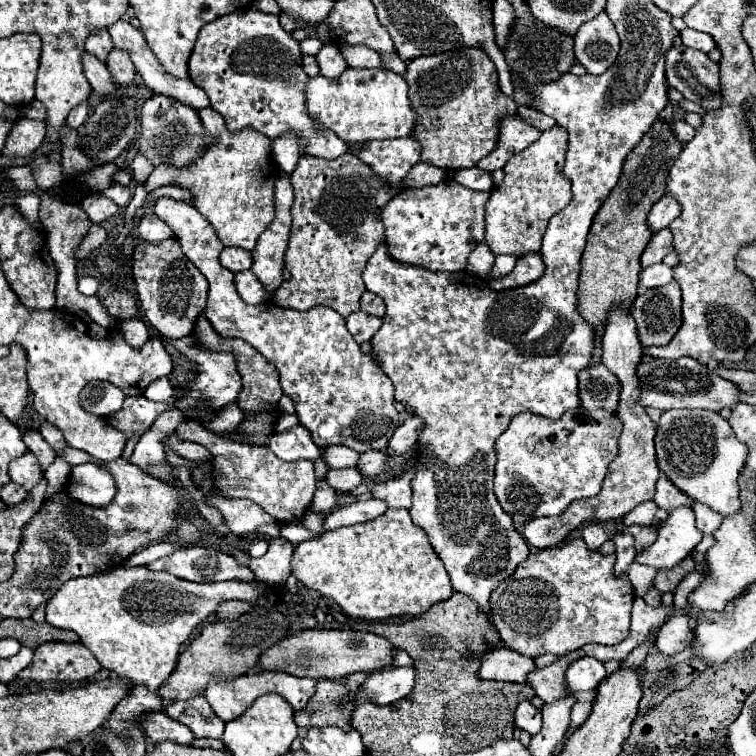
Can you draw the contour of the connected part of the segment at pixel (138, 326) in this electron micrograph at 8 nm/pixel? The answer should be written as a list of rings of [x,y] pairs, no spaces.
[[[140,318],[124,320],[124,322],[120,324],[120,330],[122,330],[124,340],[126,340],[130,346],[134,346],[134,348],[140,348],[140,346],[146,342],[146,338],[150,338],[150,330],[148,330],[148,326],[146,326]]]

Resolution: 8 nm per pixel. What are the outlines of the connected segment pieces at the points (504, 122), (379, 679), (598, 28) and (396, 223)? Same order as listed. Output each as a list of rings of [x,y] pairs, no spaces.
[[[508,114],[500,120],[498,124],[498,146],[494,152],[490,152],[490,156],[484,156],[476,168],[482,170],[496,170],[496,168],[504,168],[504,164],[508,162],[508,158],[512,158],[512,154],[522,152],[524,148],[528,148],[532,142],[536,142],[540,138],[540,130],[534,128],[530,122],[526,122],[520,114]]]
[[[414,666],[404,668],[390,668],[390,670],[378,670],[368,676],[368,680],[362,684],[368,698],[374,704],[392,704],[394,700],[400,700],[408,696],[414,688]]]
[[[606,12],[580,26],[574,36],[576,60],[588,70],[588,74],[604,74],[618,56],[620,38]]]
[[[454,180],[402,190],[382,210],[388,254],[402,264],[418,264],[434,272],[460,272],[466,268],[466,272],[486,278],[496,258],[484,244],[484,204],[488,198],[490,192],[474,192]]]

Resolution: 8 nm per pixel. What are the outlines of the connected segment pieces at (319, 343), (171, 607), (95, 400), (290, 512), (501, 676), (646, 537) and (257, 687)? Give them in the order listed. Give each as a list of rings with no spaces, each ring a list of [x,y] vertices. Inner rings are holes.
[[[170,198],[156,200],[152,212],[174,230],[186,258],[206,276],[210,284],[206,318],[214,330],[222,338],[246,340],[276,366],[280,386],[296,404],[300,424],[308,428],[314,444],[320,448],[342,444],[358,452],[384,450],[400,420],[400,414],[394,408],[394,386],[386,374],[382,374],[376,360],[362,354],[360,344],[354,342],[344,318],[326,306],[300,312],[280,308],[272,302],[256,306],[242,302],[234,286],[234,274],[218,260],[224,244],[218,240],[210,222],[206,222],[194,206]]]
[[[120,566],[98,576],[66,582],[48,600],[46,622],[56,628],[74,630],[82,644],[98,658],[102,668],[110,668],[130,682],[124,702],[118,702],[106,722],[110,730],[126,738],[128,722],[136,722],[146,712],[162,708],[162,698],[156,692],[174,670],[180,646],[218,608],[218,604],[226,600],[256,602],[264,592],[266,586],[258,580],[194,584],[168,572],[152,572],[146,566]]]
[[[88,382],[80,392],[80,406],[94,416],[106,416],[120,410],[124,398],[122,390],[110,382]]]
[[[186,420],[176,428],[180,440],[190,438],[206,446],[214,454],[214,488],[224,498],[250,498],[256,502],[266,514],[270,514],[278,524],[302,522],[304,514],[310,508],[314,496],[314,464],[310,460],[294,460],[284,462],[274,456],[268,446],[254,446],[246,442],[228,440],[206,430],[196,420]]]
[[[494,648],[486,654],[480,668],[480,678],[484,680],[502,680],[502,682],[526,682],[526,676],[536,670],[534,660],[508,650]]]
[[[616,522],[616,530],[632,534],[636,540],[636,550],[648,548],[656,538],[656,530],[652,530],[650,526],[624,526],[622,522]]]
[[[254,672],[254,674],[244,674],[238,676],[234,680],[214,680],[208,684],[208,690],[204,692],[204,698],[208,700],[208,704],[214,708],[214,712],[224,720],[230,722],[238,716],[242,716],[256,698],[264,696],[264,694],[280,694],[282,698],[286,698],[286,702],[294,708],[294,710],[302,710],[308,700],[314,696],[316,690],[316,680],[312,678],[298,678],[298,676],[290,676],[286,672]]]

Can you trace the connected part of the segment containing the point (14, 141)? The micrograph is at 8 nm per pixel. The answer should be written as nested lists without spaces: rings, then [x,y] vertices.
[[[20,118],[14,124],[14,128],[6,140],[6,148],[2,150],[2,156],[6,156],[6,158],[28,158],[40,148],[44,136],[46,136],[46,124],[44,122]]]

